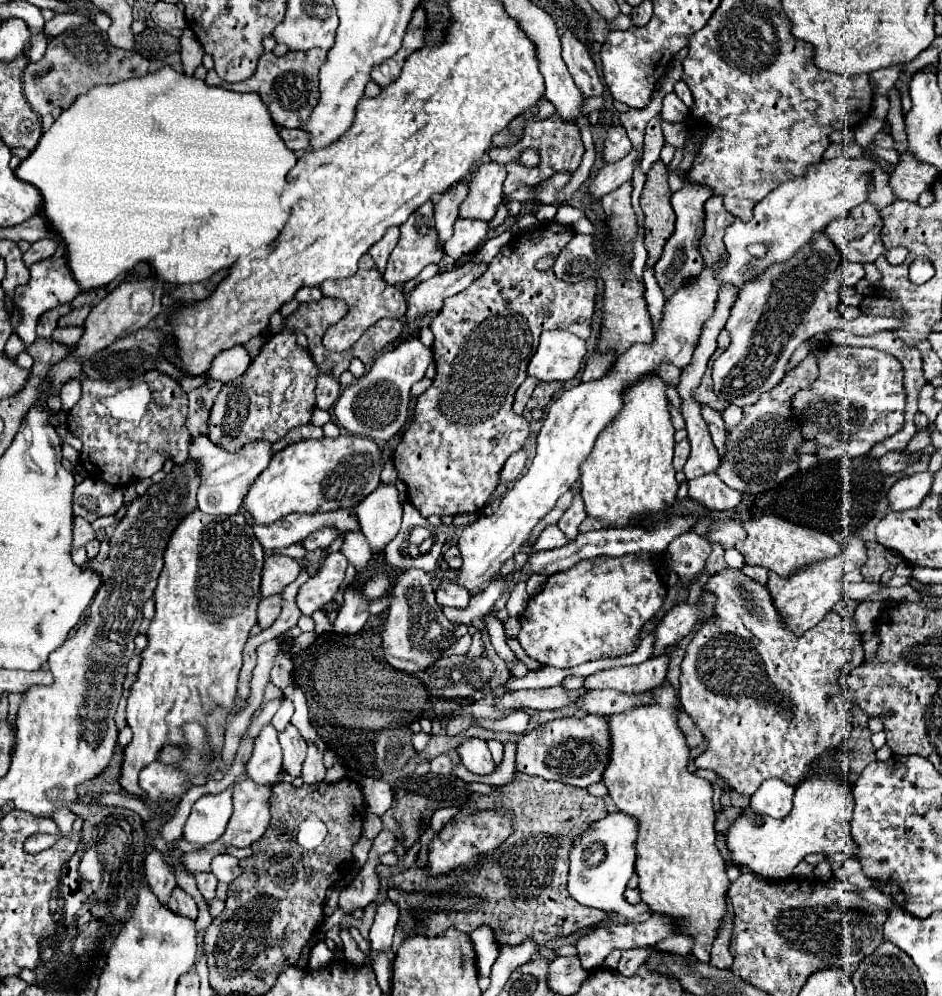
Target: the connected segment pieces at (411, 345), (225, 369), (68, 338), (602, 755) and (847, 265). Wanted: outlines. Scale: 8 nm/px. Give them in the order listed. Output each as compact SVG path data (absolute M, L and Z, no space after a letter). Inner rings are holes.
M406 339L394 349L382 353L370 371L346 387L334 407L338 425L354 435L374 441L390 441L409 417L410 387L420 381L432 363L432 349L420 339Z
M236 345L228 351L220 351L212 365L210 365L210 371L206 373L210 379L216 379L216 381L222 381L222 383L230 383L234 381L236 377L240 377L250 365L250 357L246 353L246 349L242 345Z
M66 327L66 329L56 329L52 333L54 341L62 341L62 345L66 345L66 347L76 345L80 335L82 335L82 327Z
M584 715L548 721L530 733L522 735L516 743L516 771L538 775L548 781L562 781L574 787L588 787L602 779L610 753L610 735L606 717Z
M844 261L844 263L836 269L834 277L836 277L836 281L838 281L838 285L840 285L840 287L844 287L844 285L854 287L854 285L864 277L864 269L862 269L862 265L860 265L860 263Z

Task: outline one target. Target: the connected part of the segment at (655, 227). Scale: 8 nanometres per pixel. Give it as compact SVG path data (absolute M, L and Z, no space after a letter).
M658 159L650 173L646 175L646 183L640 195L640 205L646 215L646 237L644 247L648 251L648 267L656 265L662 257L666 241L674 233L674 209L670 205L670 187L666 165Z

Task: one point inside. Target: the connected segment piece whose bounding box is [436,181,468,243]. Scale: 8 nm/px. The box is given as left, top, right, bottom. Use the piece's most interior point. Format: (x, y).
(447, 207)

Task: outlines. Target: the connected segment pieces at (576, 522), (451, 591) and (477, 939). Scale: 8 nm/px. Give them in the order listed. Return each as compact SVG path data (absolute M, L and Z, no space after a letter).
M580 481L574 483L571 489L574 491L574 503L572 503L572 507L564 513L564 517L558 521L558 527L566 533L566 537L568 537L570 541L576 539L578 527L580 527L580 523L586 519L586 511L584 511L584 503L582 503L580 493Z
M442 581L442 585L436 591L436 599L440 605L448 605L448 607L458 607L464 609L468 605L470 593L464 587L458 587L452 581Z
M480 925L470 933L474 941L478 973L482 976L489 977L491 967L498 956L498 944L494 941L494 933L490 933L488 925Z

